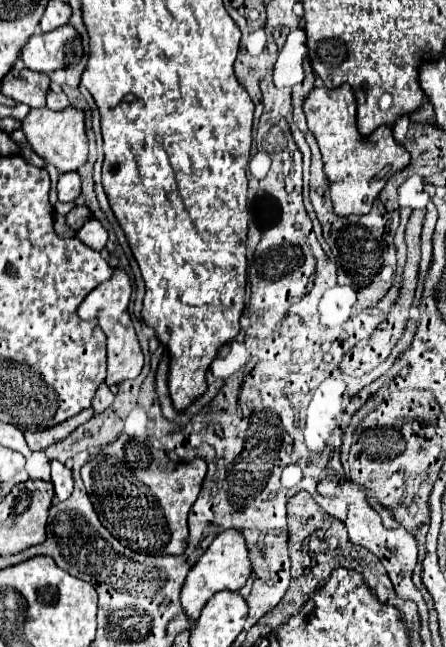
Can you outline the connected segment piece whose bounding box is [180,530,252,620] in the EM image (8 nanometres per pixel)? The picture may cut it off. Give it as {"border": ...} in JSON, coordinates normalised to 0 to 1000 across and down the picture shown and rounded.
{"border":[[[507,819],[493,822],[475,841],[466,844],[466,850],[453,856],[453,862],[439,869],[439,875],[422,884],[422,893],[408,906],[408,940],[422,949],[422,955],[444,955],[453,940],[462,937],[462,930],[493,912],[538,912],[552,896],[565,887],[565,872],[561,872],[561,853],[552,847],[552,832],[543,828],[543,822],[534,819]]]}

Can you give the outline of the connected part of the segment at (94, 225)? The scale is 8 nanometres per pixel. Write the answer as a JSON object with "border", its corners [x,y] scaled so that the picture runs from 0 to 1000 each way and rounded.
{"border":[[[206,334],[175,359],[170,359],[170,368],[184,371],[193,380],[202,380],[206,386],[229,386],[238,371],[242,371],[242,362],[238,355],[229,352],[229,346]]]}

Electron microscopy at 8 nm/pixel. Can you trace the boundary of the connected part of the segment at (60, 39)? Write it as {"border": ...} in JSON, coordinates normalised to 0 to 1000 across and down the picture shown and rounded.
{"border":[[[157,37],[148,43],[130,43],[130,49],[85,53],[49,74],[49,93],[58,105],[81,111],[121,111],[135,105],[170,102],[188,87],[184,59]]]}

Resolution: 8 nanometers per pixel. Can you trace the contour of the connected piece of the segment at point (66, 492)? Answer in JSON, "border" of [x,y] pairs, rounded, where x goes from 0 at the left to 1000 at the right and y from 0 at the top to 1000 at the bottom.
{"border":[[[117,714],[117,748],[126,757],[126,770],[130,773],[148,773],[161,764],[161,751],[166,751],[166,739],[161,739],[161,726],[148,723],[135,714]]]}

